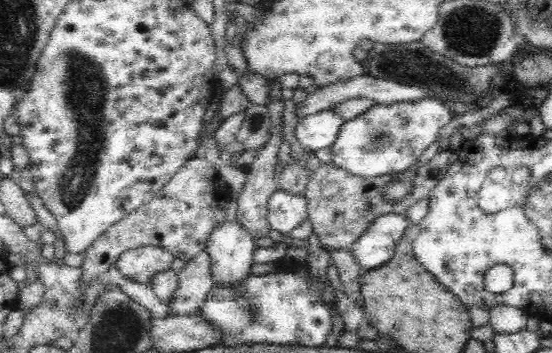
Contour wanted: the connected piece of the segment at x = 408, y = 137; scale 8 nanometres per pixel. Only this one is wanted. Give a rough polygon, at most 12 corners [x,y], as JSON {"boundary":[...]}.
{"boundary":[[432,97],[343,123],[332,163],[366,179],[417,164],[453,116]]}

